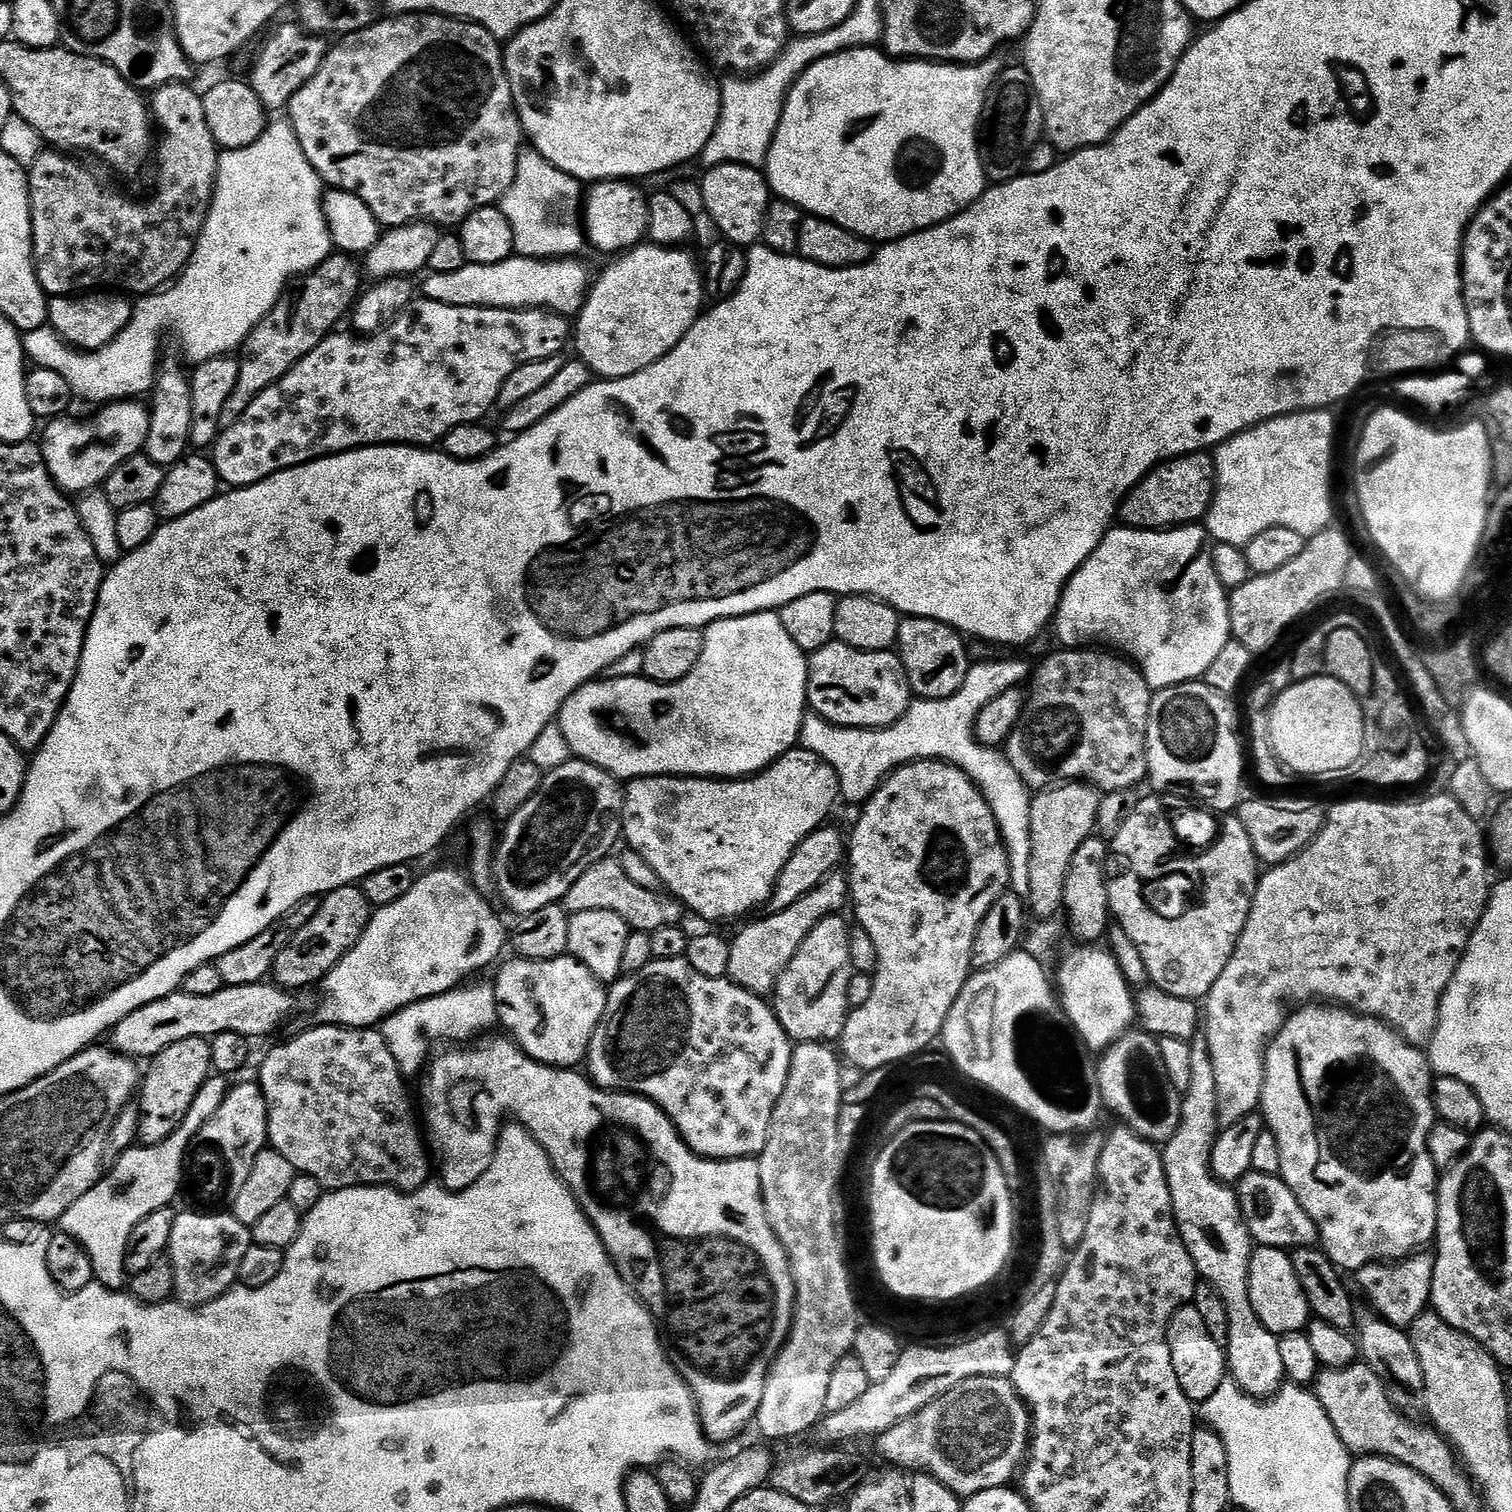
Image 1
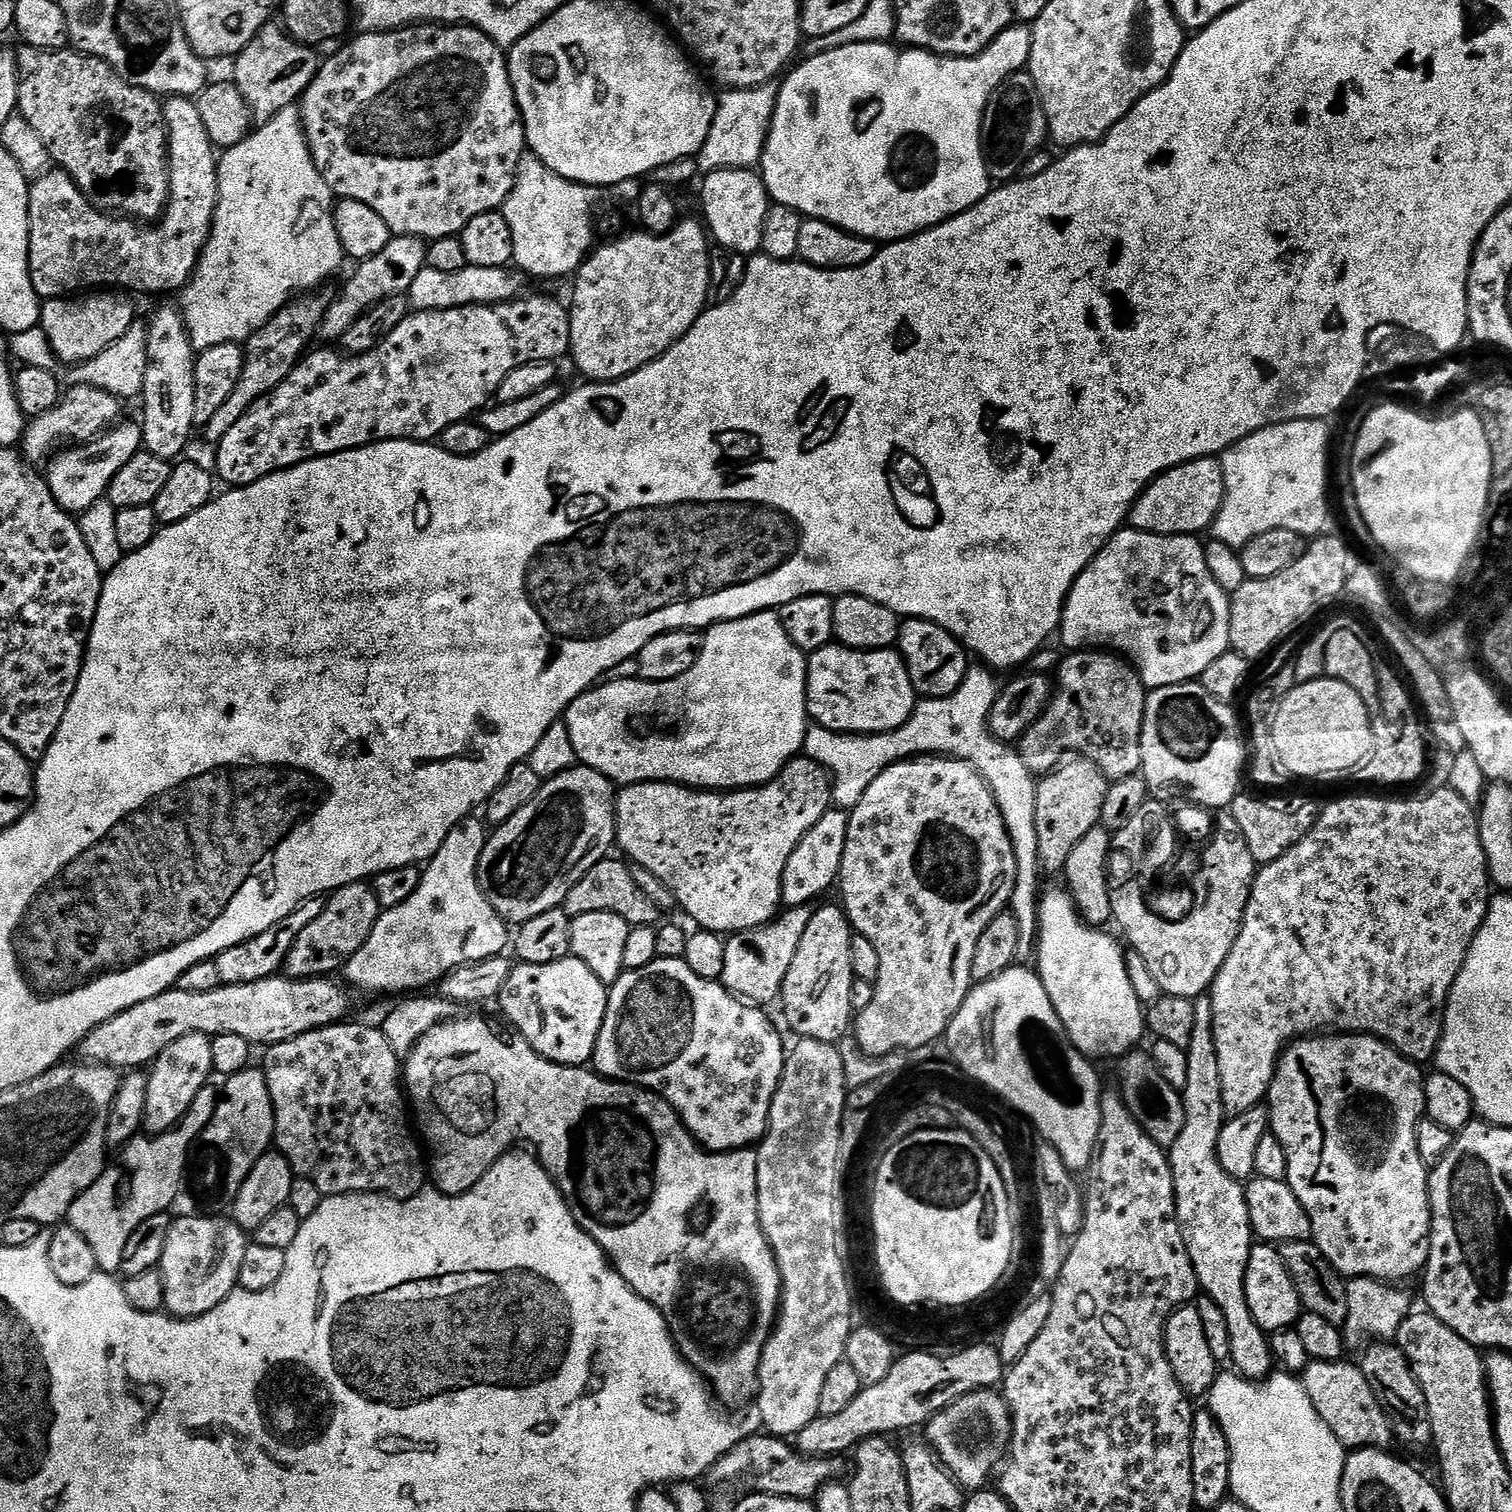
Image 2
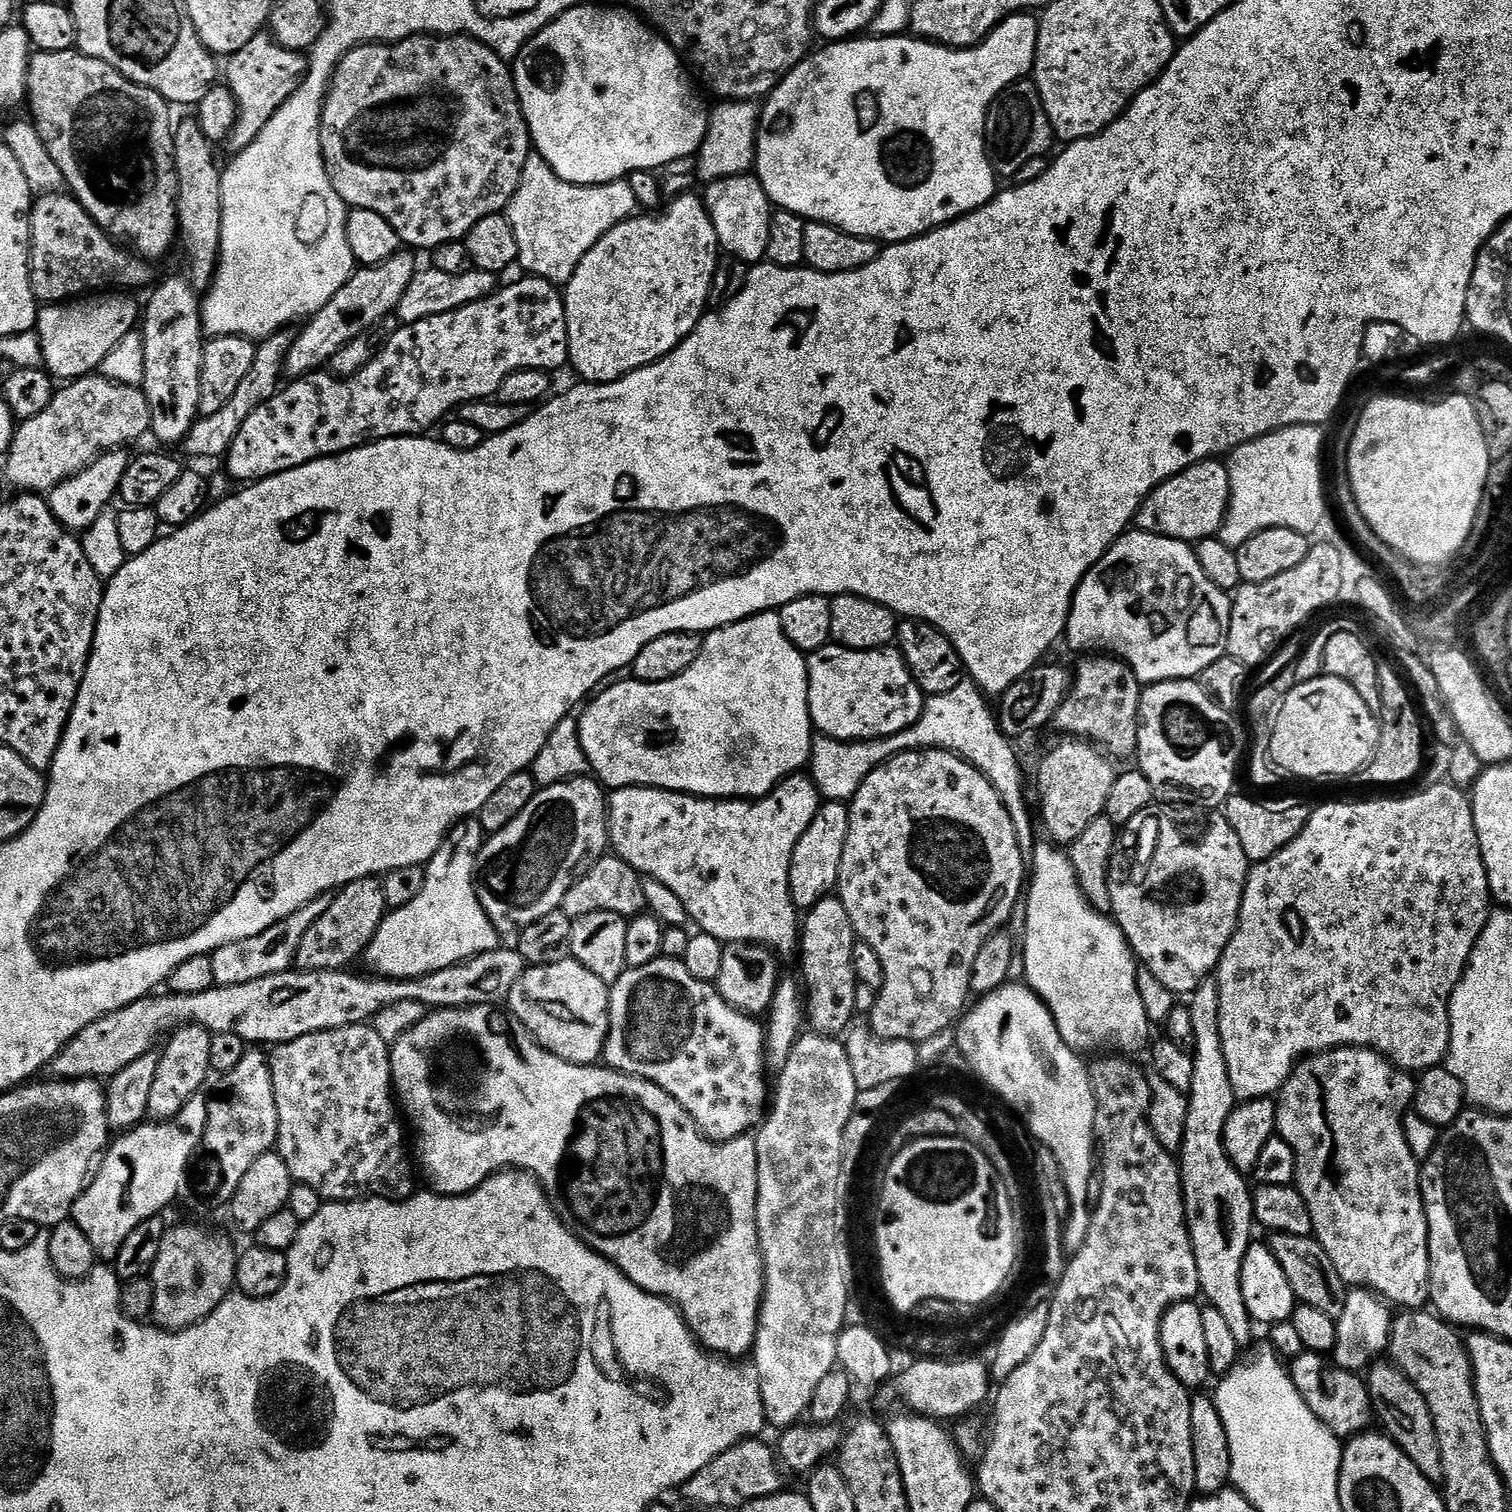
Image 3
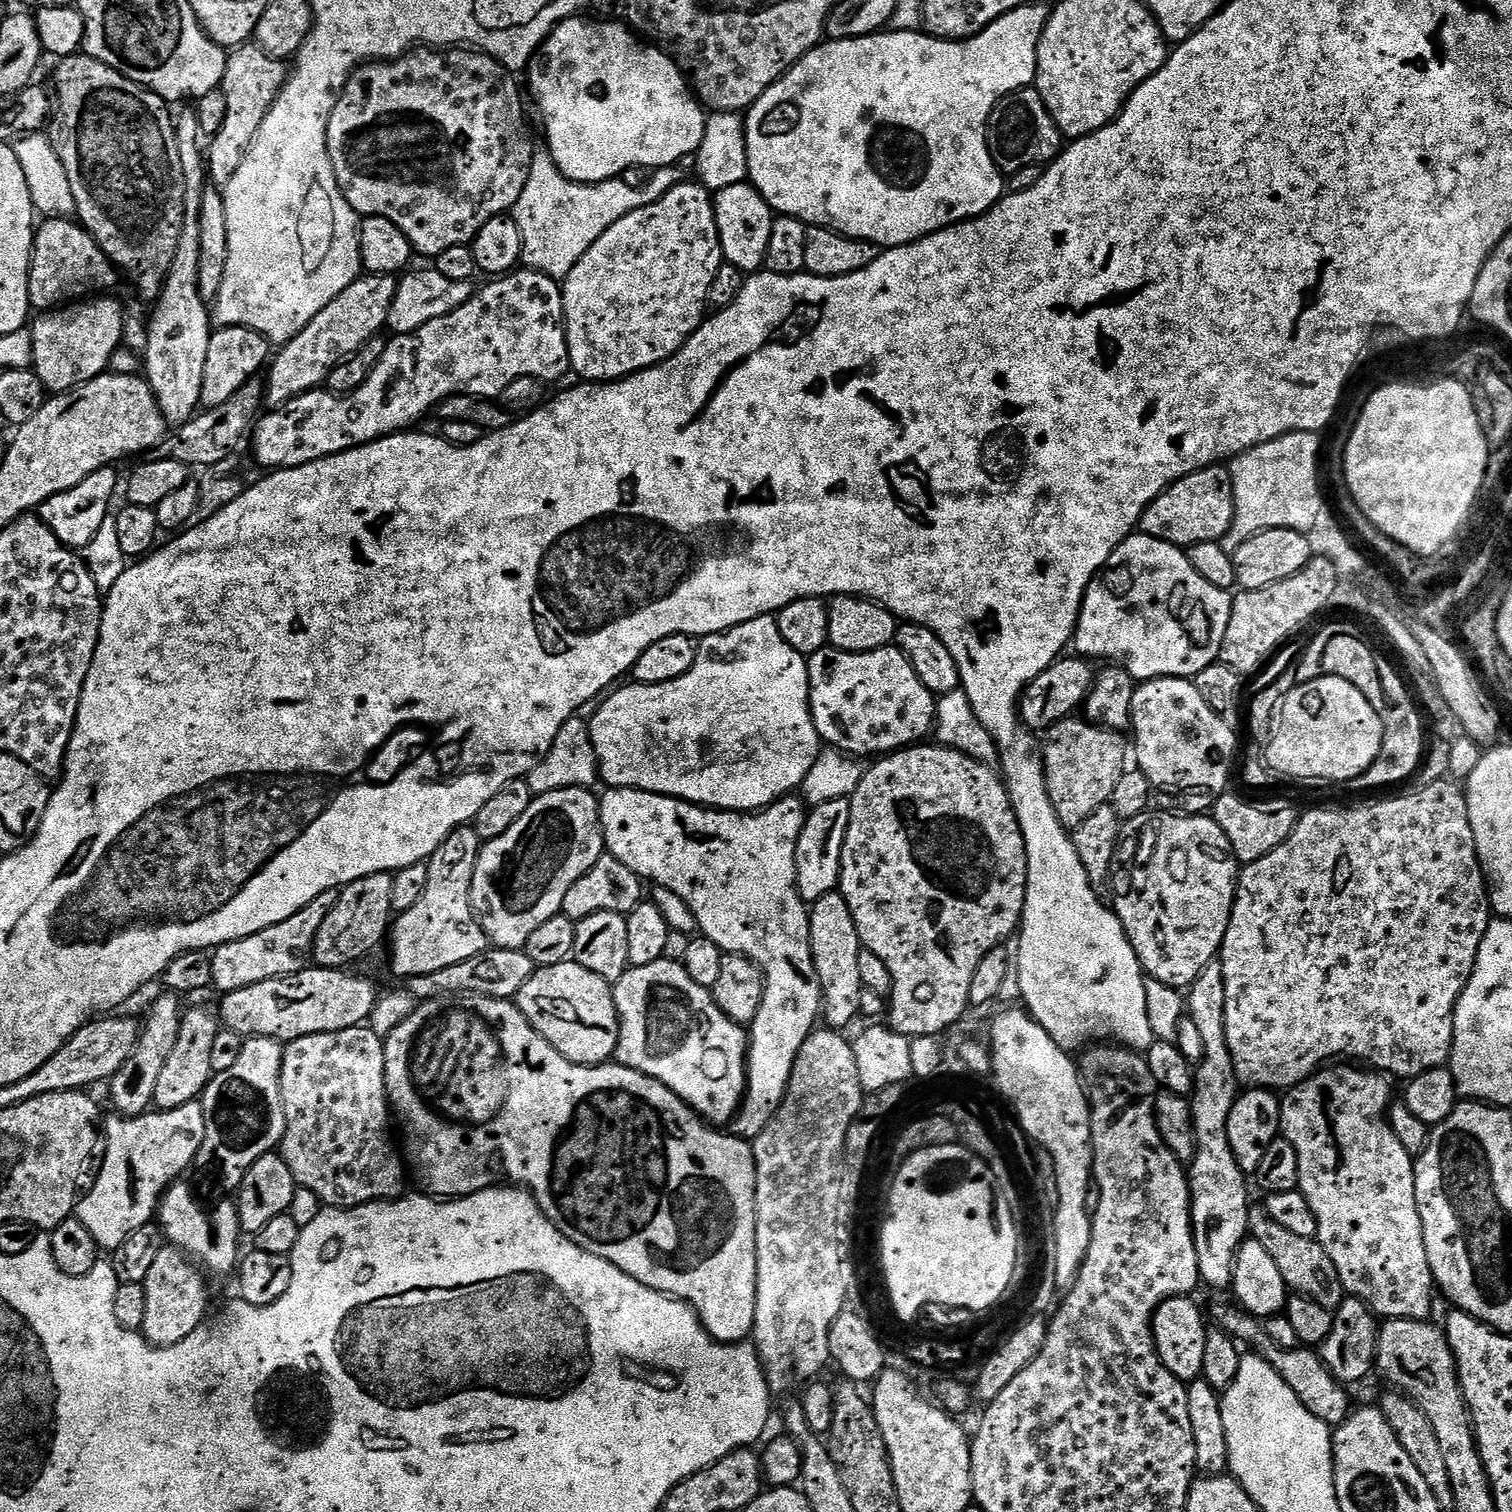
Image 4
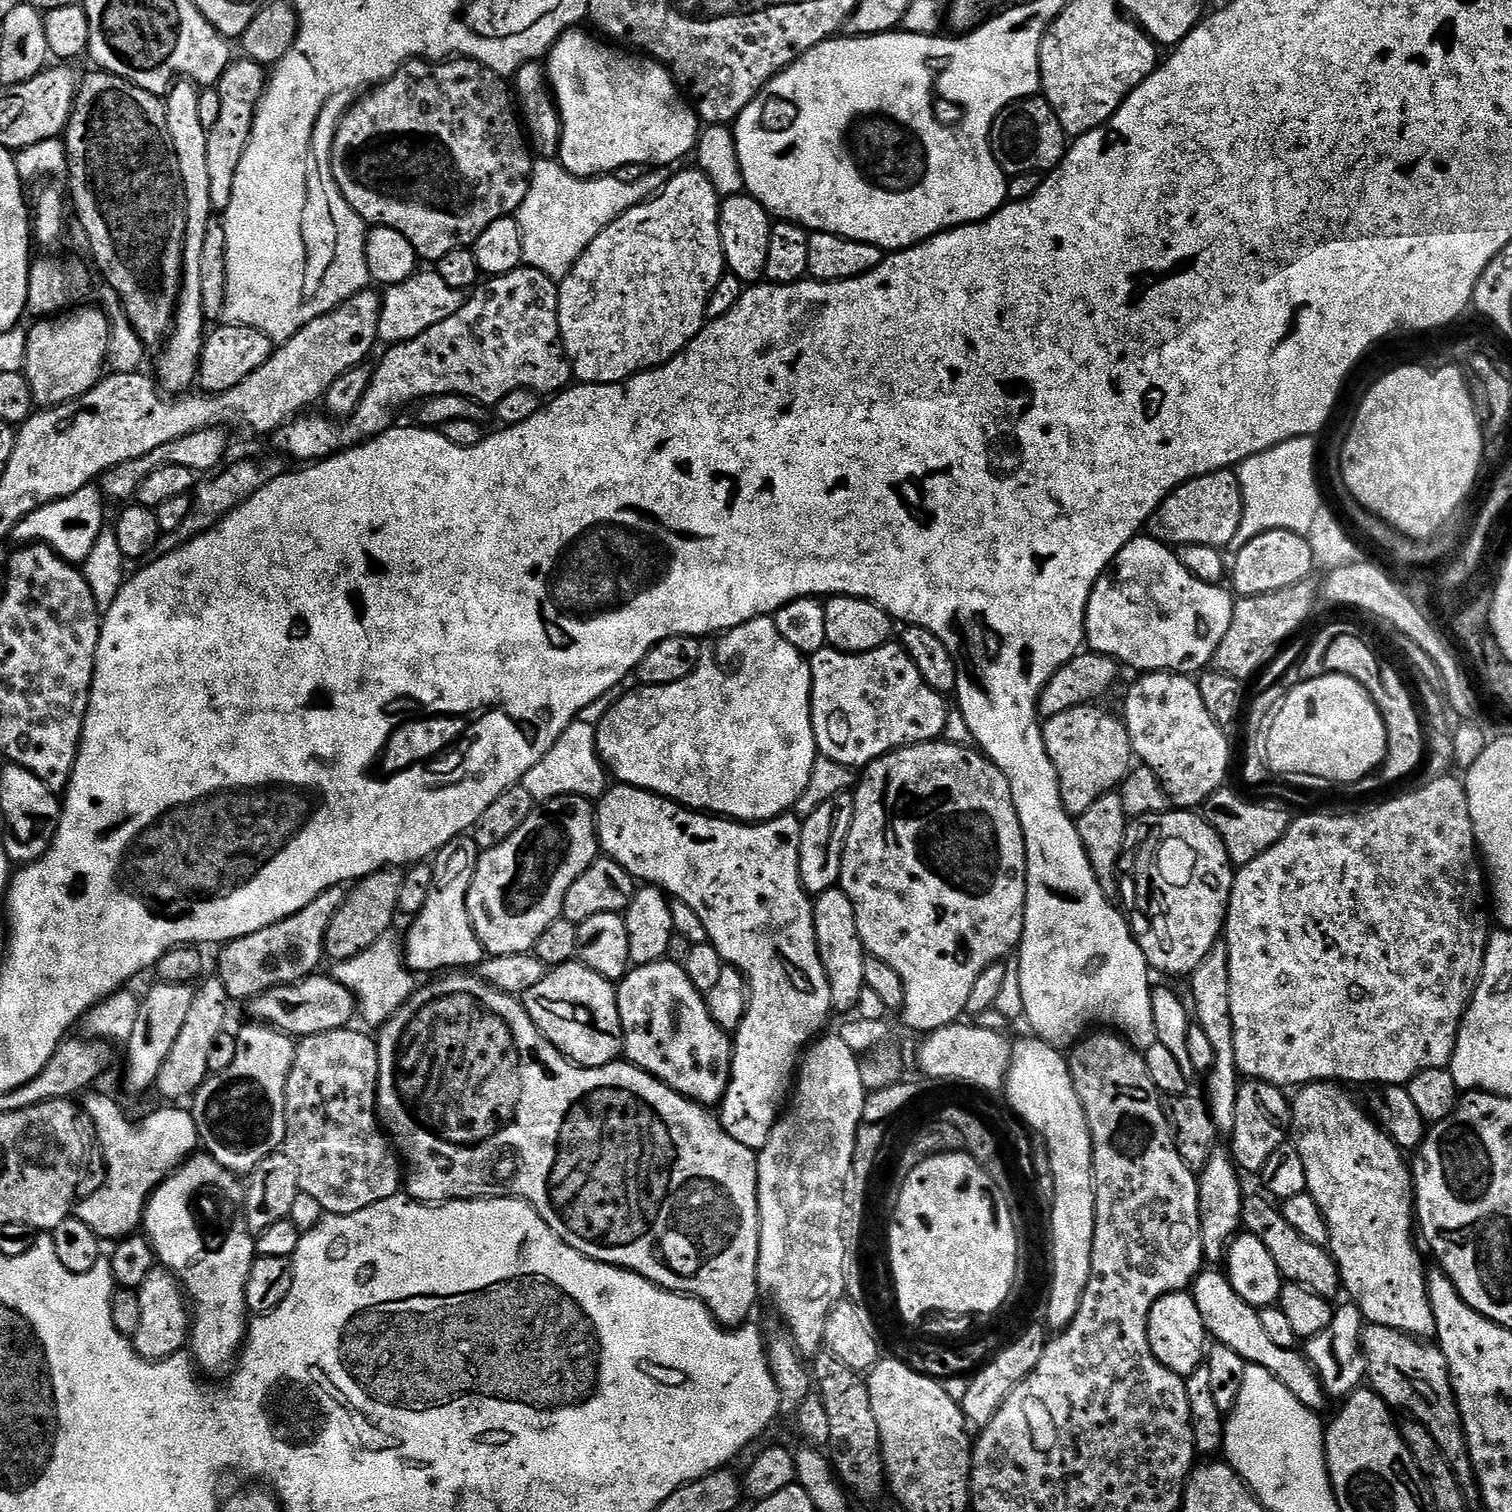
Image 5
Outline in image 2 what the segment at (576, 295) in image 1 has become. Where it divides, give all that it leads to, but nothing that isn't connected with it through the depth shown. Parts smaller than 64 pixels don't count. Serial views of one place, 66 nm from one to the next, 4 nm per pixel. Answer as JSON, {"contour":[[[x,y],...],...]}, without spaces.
{"contour":[[[425,266],[418,274],[418,278],[414,278],[406,295],[409,305],[417,312],[466,308],[470,304],[502,304],[521,295],[519,278],[521,279],[515,271],[508,268],[469,266],[454,274],[445,274],[442,270]]]}

